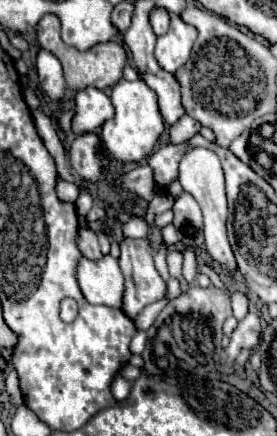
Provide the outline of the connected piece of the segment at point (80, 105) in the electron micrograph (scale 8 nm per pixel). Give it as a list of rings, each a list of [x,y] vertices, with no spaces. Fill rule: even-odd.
[[[89,86],[75,96],[75,116],[71,120],[71,130],[75,134],[93,132],[105,120],[109,120],[109,116],[113,116],[111,100],[105,92]]]

